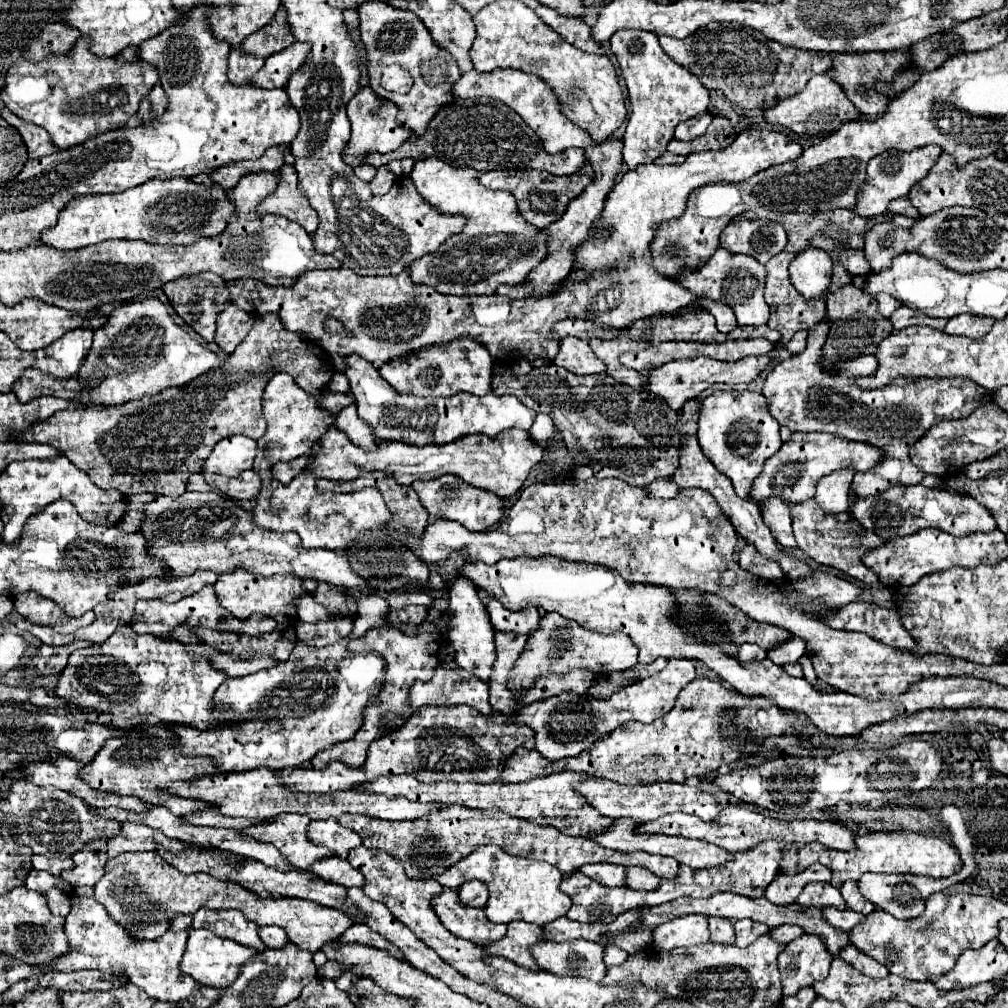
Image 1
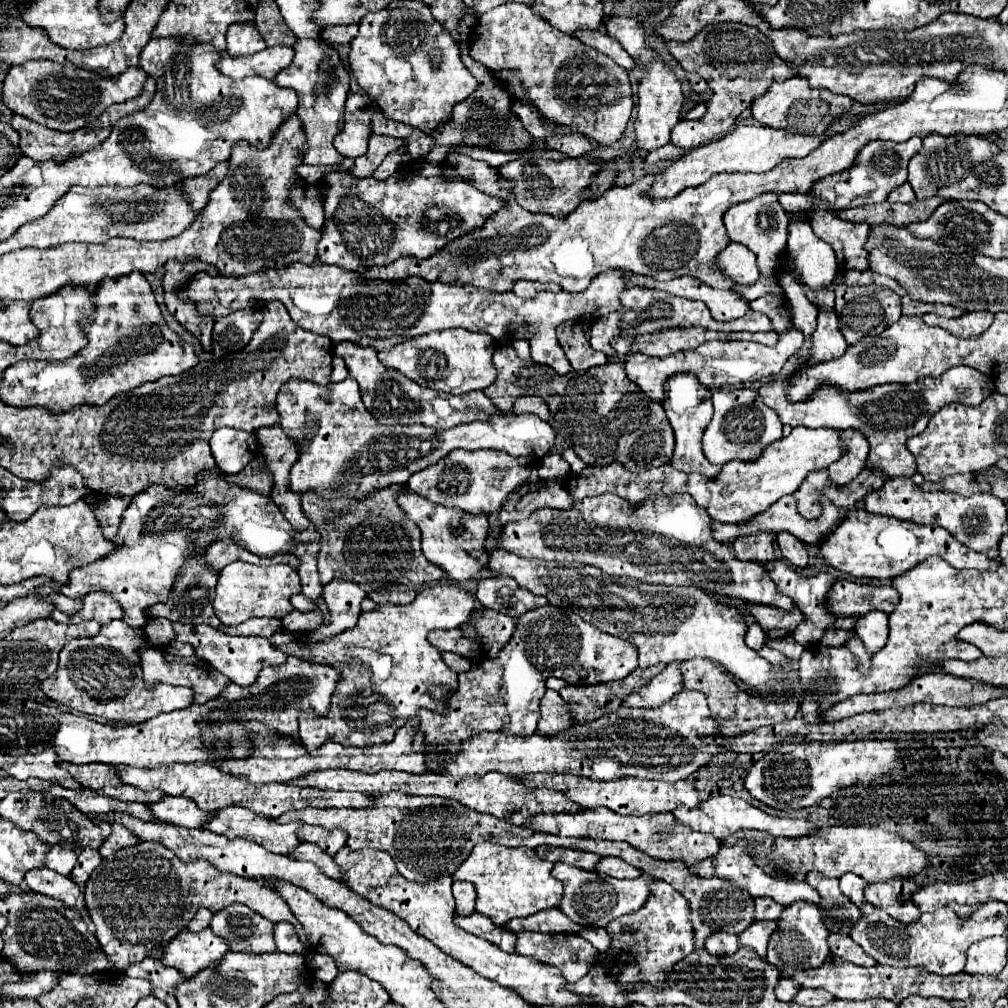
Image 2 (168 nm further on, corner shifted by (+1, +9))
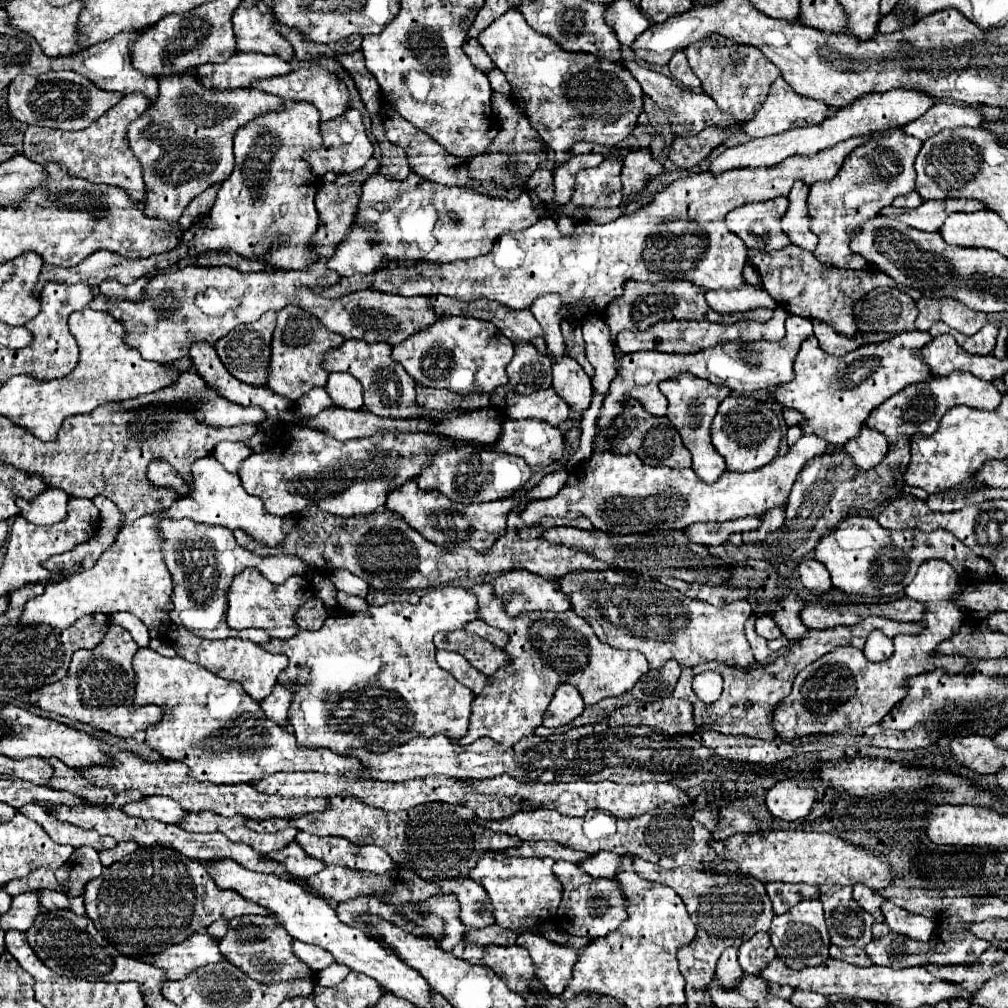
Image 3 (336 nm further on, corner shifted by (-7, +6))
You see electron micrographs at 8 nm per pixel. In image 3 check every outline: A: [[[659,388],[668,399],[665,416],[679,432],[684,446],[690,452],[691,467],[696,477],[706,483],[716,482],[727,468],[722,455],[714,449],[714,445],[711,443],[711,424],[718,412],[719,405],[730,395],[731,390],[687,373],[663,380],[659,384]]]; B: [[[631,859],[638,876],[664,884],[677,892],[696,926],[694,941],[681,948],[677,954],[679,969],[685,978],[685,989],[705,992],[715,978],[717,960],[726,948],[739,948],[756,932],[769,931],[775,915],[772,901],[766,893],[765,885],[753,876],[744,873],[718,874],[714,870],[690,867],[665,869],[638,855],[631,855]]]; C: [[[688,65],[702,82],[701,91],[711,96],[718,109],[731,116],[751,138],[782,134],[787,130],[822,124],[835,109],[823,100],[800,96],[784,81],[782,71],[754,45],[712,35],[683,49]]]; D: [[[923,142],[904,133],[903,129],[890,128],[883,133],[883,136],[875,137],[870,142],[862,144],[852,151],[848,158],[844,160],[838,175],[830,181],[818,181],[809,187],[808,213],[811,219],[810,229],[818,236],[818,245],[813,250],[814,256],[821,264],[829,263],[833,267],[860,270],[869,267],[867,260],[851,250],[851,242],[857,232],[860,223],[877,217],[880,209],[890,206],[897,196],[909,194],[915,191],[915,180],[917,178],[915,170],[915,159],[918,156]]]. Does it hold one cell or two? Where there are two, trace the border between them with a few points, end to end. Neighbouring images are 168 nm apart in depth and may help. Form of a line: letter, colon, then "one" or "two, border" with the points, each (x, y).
A: one
B: one
C: two, border (780, 77), (770, 86), (765, 100), (753, 116), (742, 126)
D: one

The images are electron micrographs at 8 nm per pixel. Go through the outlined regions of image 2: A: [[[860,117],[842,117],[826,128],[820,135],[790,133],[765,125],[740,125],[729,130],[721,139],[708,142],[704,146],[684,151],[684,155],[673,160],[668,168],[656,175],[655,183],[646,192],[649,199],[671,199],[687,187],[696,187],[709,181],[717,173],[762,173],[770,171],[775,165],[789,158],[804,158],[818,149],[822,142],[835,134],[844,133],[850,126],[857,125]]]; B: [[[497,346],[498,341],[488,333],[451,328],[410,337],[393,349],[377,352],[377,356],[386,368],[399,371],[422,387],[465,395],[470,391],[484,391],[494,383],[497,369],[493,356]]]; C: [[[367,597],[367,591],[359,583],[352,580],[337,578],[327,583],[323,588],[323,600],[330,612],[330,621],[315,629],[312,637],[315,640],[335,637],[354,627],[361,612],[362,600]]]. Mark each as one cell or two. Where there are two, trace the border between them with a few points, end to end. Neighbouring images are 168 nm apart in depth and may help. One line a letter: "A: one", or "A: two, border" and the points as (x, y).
A: one
B: one
C: one

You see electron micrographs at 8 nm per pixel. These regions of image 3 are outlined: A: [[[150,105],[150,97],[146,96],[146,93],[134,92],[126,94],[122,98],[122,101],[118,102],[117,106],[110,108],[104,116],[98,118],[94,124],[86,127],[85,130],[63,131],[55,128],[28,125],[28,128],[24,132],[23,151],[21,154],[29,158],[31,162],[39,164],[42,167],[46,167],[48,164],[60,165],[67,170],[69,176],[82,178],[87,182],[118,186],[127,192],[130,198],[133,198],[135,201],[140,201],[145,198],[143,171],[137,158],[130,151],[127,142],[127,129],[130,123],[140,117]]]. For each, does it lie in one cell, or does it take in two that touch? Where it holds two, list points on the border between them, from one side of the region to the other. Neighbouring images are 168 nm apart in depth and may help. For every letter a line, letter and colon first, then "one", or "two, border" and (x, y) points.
A: one

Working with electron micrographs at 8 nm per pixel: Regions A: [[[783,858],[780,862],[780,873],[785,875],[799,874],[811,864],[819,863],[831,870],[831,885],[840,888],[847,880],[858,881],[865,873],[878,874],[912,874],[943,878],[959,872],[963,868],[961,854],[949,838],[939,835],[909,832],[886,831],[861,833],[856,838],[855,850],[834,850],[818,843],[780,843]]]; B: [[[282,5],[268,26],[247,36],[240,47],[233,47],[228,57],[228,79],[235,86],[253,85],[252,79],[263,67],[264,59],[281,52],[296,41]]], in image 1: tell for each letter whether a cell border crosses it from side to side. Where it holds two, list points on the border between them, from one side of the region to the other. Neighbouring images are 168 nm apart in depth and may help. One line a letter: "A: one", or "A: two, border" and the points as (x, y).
A: one
B: two, border (240, 47), (243, 52), (264, 58)

